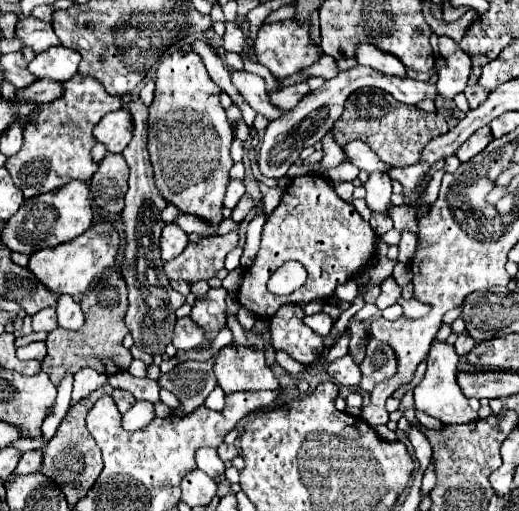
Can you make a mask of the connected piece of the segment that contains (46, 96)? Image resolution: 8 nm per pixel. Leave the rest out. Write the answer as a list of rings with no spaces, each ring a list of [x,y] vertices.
[[[40,79],[36,83],[32,83],[30,87],[22,89],[16,93],[16,97],[20,97],[22,101],[40,101],[40,103],[50,103],[58,97],[62,97],[62,91],[64,91],[64,85],[58,83],[58,81],[52,81],[52,79]]]

